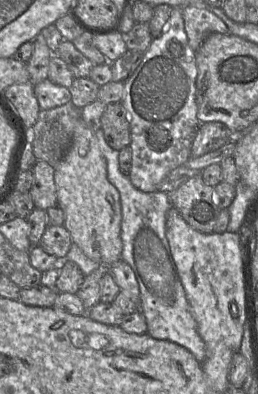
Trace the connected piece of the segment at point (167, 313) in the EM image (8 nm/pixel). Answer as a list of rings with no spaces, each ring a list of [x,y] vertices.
[[[101,128],[94,131],[107,163],[107,178],[116,187],[121,202],[122,259],[133,270],[140,290],[140,311],[147,323],[147,334],[157,340],[168,340],[189,350],[202,363],[206,347],[198,333],[197,323],[173,261],[166,237],[166,216],[172,207],[169,193],[145,193],[137,189],[119,168],[119,151],[111,148]]]

